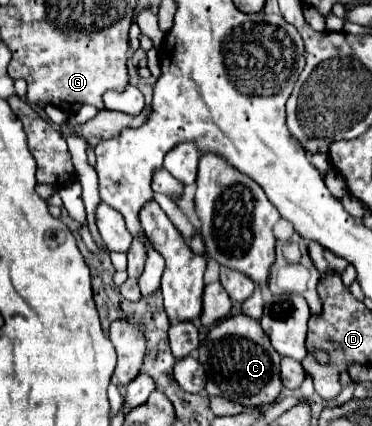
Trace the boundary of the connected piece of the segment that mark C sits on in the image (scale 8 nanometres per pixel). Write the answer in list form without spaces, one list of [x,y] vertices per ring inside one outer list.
[[[244,313],[230,315],[208,331],[208,339],[198,351],[200,363],[206,369],[206,393],[210,397],[218,395],[244,407],[256,407],[268,405],[280,395],[280,355],[272,349],[268,335],[256,319],[248,319]]]

